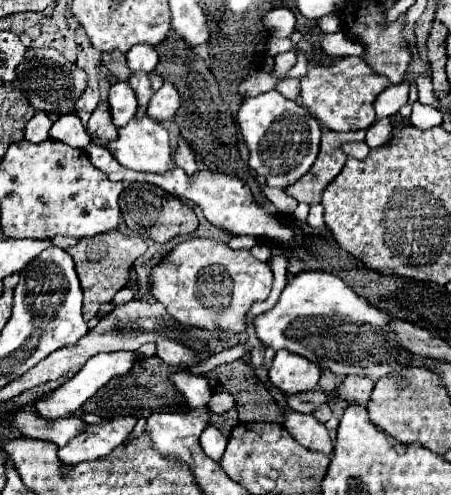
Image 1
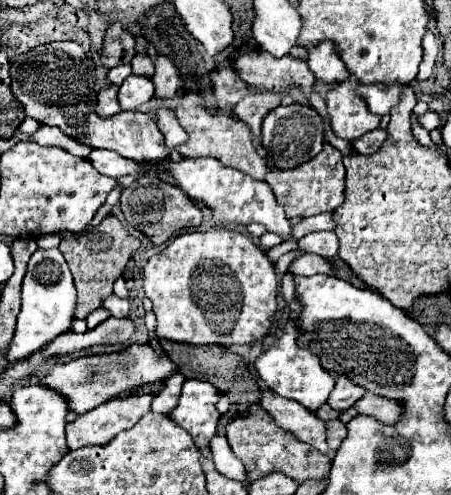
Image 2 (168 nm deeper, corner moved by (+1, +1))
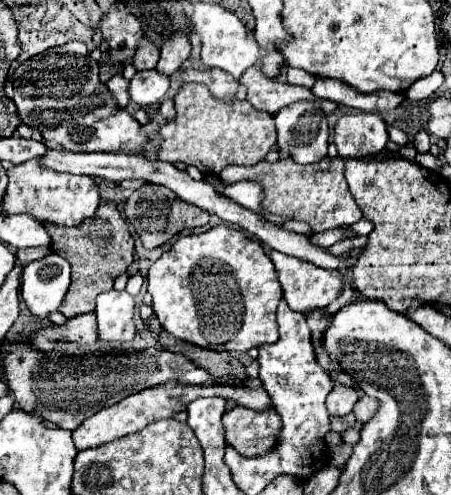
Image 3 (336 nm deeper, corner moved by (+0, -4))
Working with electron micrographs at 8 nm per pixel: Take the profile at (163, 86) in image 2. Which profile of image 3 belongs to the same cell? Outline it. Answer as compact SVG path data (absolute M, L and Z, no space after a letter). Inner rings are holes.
M176 33L170 41L166 41L160 47L160 61L156 71L170 79L176 71L180 71L188 55L190 55L190 41L184 37L184 33Z

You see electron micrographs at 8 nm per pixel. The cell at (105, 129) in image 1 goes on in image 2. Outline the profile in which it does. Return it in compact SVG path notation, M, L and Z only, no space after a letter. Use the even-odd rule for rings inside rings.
M111 84L109 88L101 88L101 90L99 90L95 112L97 112L101 118L109 118L109 116L121 112L119 100L117 100L117 92L119 92L119 86L117 86L117 84Z

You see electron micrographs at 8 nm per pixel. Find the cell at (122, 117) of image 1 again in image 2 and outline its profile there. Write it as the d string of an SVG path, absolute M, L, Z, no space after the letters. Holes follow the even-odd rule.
M131 74L119 86L121 110L137 110L145 102L149 102L153 96L155 96L155 84L151 78L145 78L145 76Z

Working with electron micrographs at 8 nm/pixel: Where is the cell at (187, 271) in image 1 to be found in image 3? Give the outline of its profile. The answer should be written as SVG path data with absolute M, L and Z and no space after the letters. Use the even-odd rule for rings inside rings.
M218 225L218 227L212 227L210 231L202 233L202 235L190 235L190 237L180 237L170 251L166 251L148 271L148 293L152 295L152 307L154 307L154 313L160 321L160 325L170 333L174 335L176 339L180 341L188 341L192 345L198 345L198 347L204 347L204 349L210 349L210 351L248 351L252 347L260 347L264 343L276 343L278 341L278 327L276 327L276 307L278 307L278 301L282 297L282 289L280 289L280 283L278 283L278 277L276 277L276 269L272 265L272 259L264 253L262 245L250 237L246 237L240 229L234 229L234 227L228 227L228 225Z

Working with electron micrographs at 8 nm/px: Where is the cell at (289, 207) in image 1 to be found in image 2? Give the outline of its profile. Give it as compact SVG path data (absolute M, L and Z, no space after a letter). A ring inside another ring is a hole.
M187 92L183 94L183 98L179 100L179 104L175 106L175 114L179 124L183 126L183 130L189 134L189 140L181 146L177 146L177 152L183 158L199 158L199 156L211 156L221 160L225 166L237 168L249 176L253 176L255 180L263 180L267 166L265 160L257 154L257 150L251 144L251 132L249 126L229 114L225 114L223 110L215 108L207 108L207 104L203 102L203 98L199 94Z

